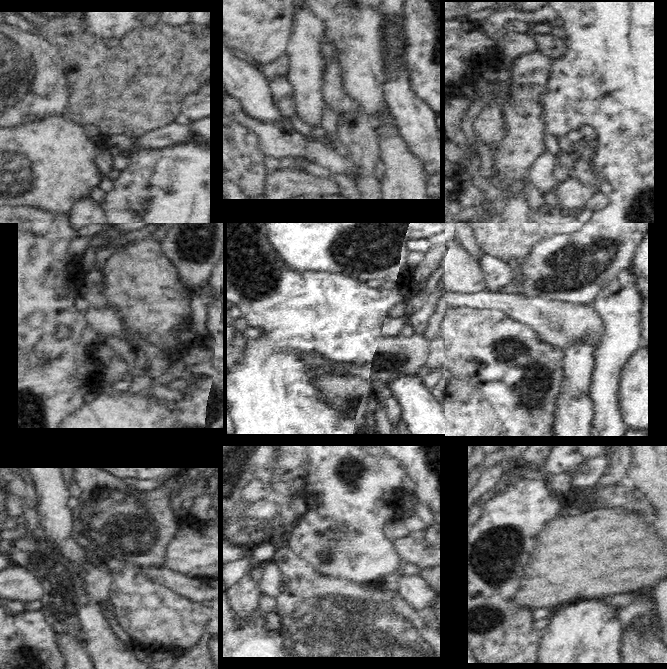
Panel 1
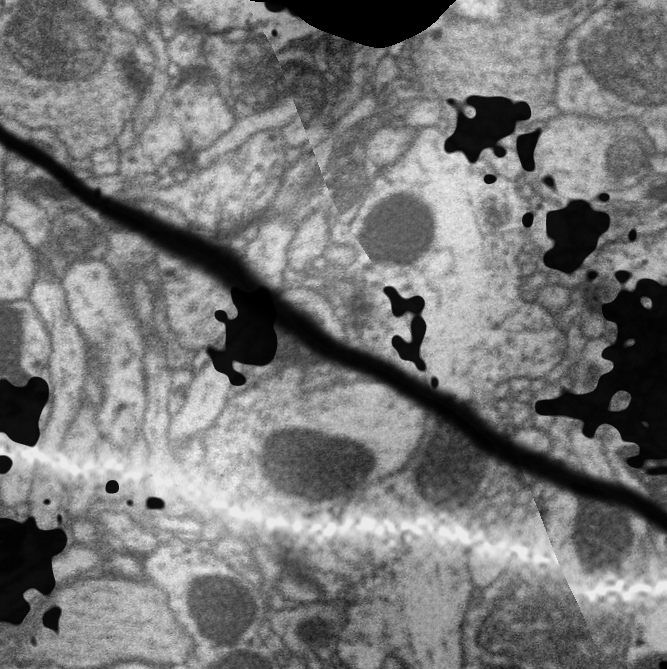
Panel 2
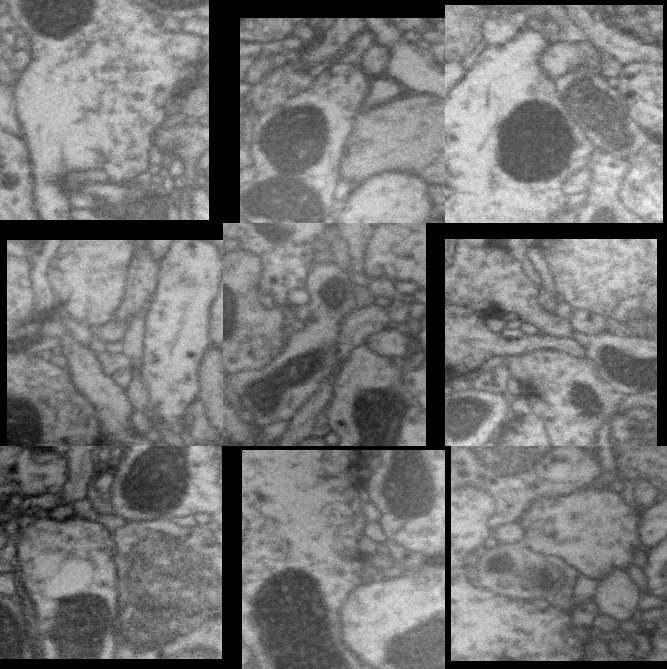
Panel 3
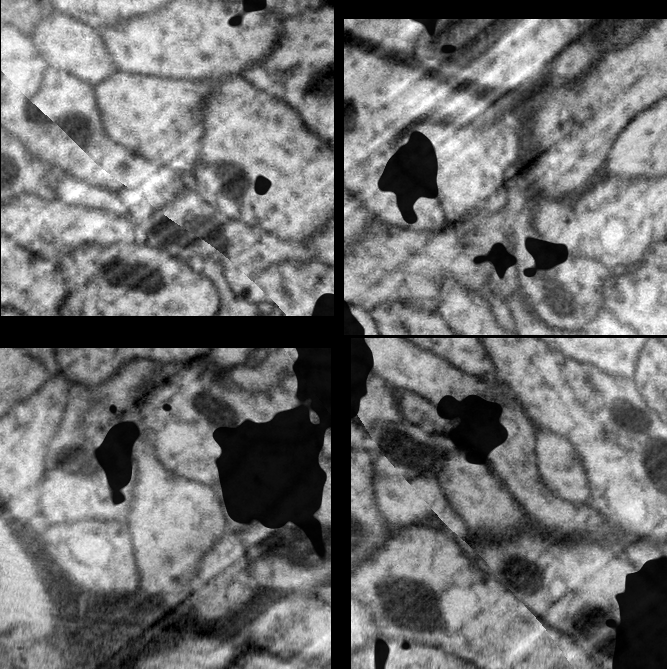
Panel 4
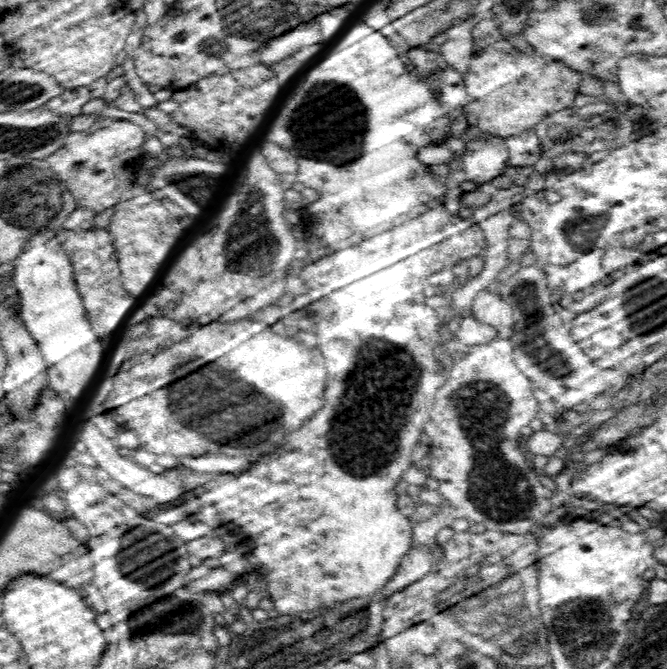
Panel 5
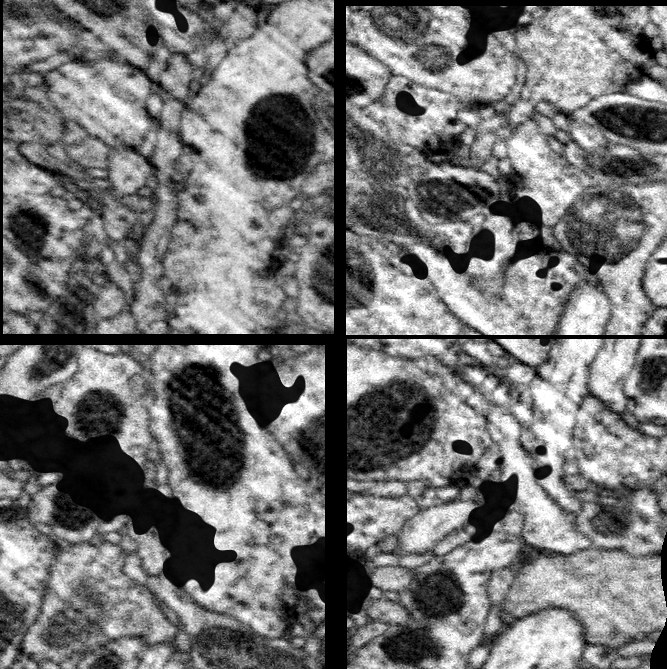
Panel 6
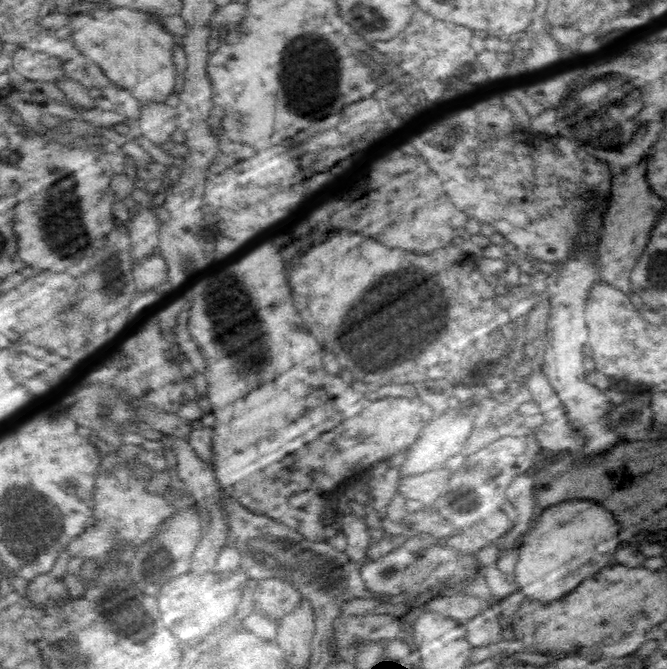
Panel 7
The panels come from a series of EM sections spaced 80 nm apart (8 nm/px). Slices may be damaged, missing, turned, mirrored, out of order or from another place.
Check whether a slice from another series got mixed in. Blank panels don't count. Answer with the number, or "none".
4

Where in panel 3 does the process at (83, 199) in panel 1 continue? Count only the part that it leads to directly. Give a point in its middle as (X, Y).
(616, 595)

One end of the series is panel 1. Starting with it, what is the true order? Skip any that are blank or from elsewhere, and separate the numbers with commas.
1, 2, 3, 5, 6, 7

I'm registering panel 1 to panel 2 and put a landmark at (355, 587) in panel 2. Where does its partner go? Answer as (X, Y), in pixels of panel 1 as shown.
(336, 374)

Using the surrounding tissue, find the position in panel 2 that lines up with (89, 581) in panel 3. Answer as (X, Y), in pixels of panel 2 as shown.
(646, 637)

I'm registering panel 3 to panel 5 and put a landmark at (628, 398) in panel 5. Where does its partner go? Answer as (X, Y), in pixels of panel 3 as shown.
(236, 402)

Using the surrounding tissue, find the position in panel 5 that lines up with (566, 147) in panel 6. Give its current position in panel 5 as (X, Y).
(77, 124)

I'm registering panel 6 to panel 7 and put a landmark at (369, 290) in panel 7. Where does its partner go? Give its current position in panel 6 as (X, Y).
(361, 392)

